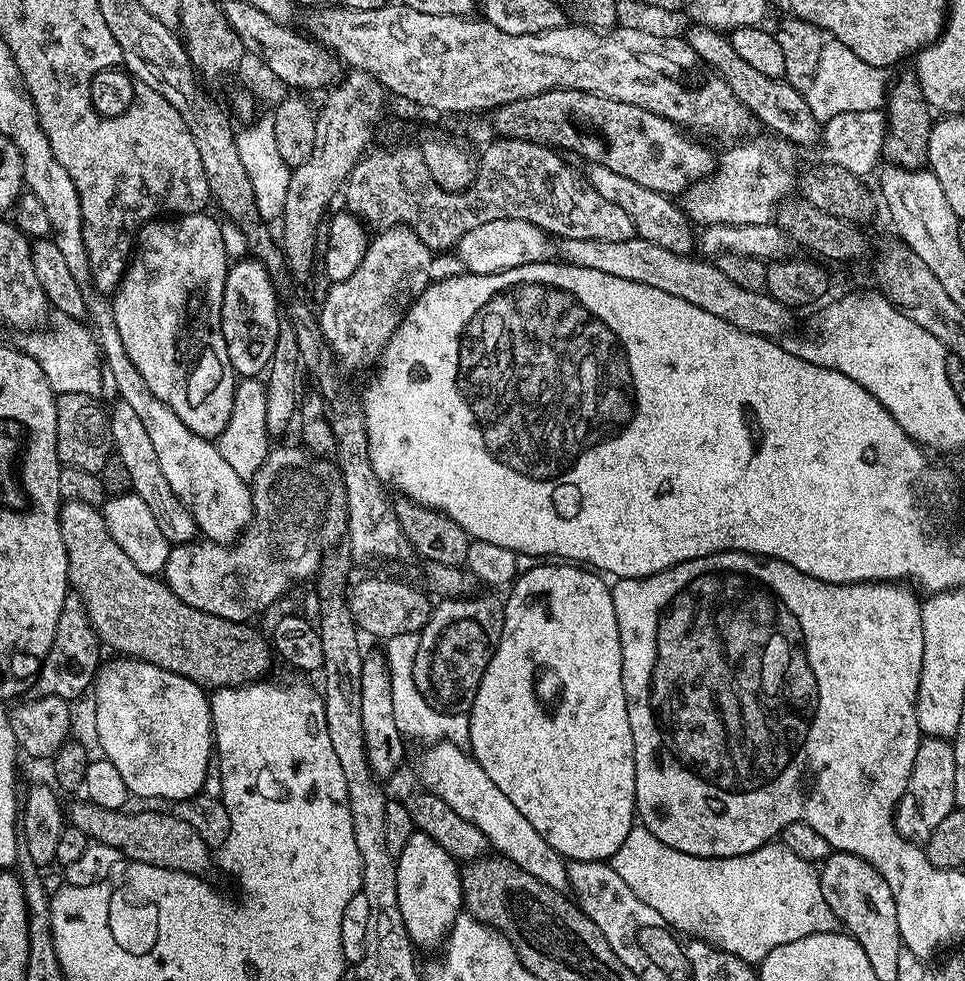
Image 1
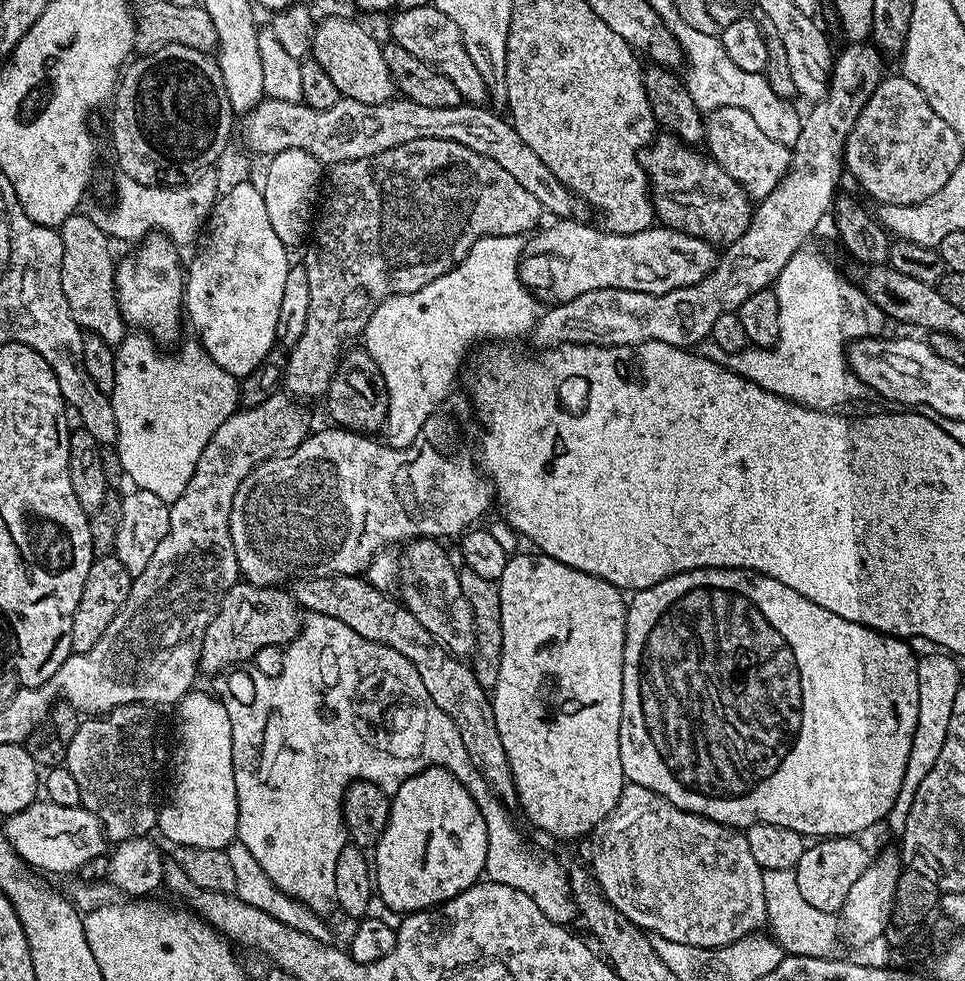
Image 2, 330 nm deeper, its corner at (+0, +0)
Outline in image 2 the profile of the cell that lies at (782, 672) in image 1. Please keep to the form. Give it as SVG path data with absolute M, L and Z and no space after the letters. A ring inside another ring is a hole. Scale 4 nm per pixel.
M695 568L682 574L668 576L649 588L641 588L631 593L627 601L626 634L624 635L624 665L622 666L622 722L620 723L620 753L622 754L622 770L624 779L629 784L646 786L646 790L654 790L662 798L674 802L687 812L710 818L729 828L747 830L752 824L773 824L786 826L786 830L794 830L805 838L831 838L833 836L855 837L856 832L864 832L876 823L887 821L888 811L894 806L898 794L902 790L902 782L906 778L906 762L910 758L910 742L914 742L914 726L918 726L918 670L917 653L912 653L911 643L905 642L899 636L886 636L854 622L846 622L846 618L838 618L838 614L830 614L830 610L822 610L810 598L802 598L798 590L790 590L790 586L782 586L769 576L760 572L749 572L747 568Z

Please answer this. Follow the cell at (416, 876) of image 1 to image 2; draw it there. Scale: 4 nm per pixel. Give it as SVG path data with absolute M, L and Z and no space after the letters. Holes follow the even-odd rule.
M423 768L418 774L406 778L406 782L402 782L398 786L398 790L391 793L390 799L392 805L390 806L388 825L382 834L382 838L374 846L374 853L376 852L376 860L374 856L374 892L378 897L379 903L381 900L390 911L400 912L399 914L423 912L444 904L446 900L454 899L455 896L465 892L470 885L477 883L485 875L484 867L486 866L486 850L488 849L486 820L482 818L482 810L478 810L472 795L465 790L462 782L458 782L458 778L454 778L452 772L448 772L445 768Z

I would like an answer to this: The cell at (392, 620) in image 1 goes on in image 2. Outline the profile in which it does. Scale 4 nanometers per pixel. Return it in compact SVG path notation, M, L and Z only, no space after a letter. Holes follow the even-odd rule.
M237 582L220 600L220 609L214 614L202 642L200 672L223 673L233 666L251 661L262 646L286 646L300 632L302 609L291 591L280 586L263 588L257 584Z

